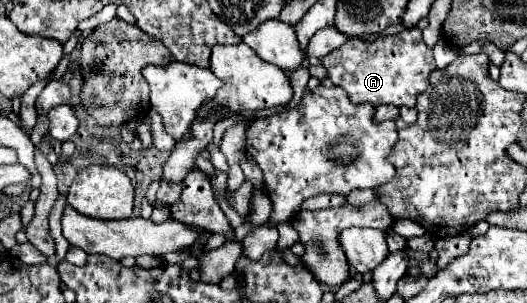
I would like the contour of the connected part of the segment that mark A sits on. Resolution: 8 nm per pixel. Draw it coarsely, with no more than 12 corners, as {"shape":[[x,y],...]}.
{"shape":[[421,29],[321,57],[351,103],[415,105],[435,69]]}

